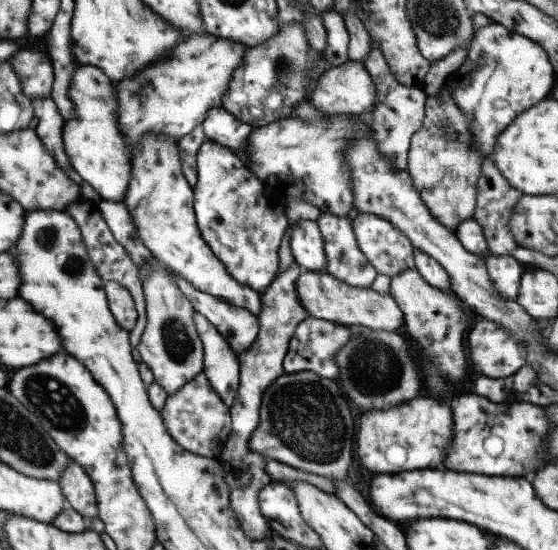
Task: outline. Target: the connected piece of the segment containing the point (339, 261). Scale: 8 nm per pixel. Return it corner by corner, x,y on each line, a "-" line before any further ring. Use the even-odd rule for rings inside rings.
320,213
316,223
323,239
325,260
327,260
323,271
351,287
370,287
377,273
356,245
352,221
348,217
337,218
329,213

